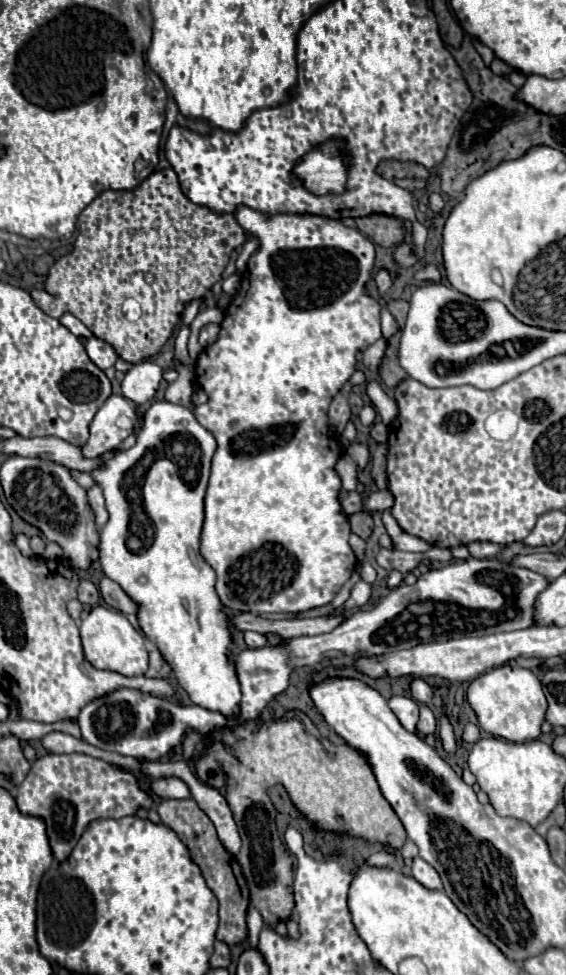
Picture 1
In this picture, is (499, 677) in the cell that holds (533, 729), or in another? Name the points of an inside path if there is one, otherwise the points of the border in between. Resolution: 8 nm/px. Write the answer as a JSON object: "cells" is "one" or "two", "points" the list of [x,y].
{"cells":"one","points":[[521,716]]}

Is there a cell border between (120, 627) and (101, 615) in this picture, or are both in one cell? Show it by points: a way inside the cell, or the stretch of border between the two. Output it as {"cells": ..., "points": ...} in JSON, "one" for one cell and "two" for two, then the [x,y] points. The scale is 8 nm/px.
{"cells":"one","points":[[120,626]]}

